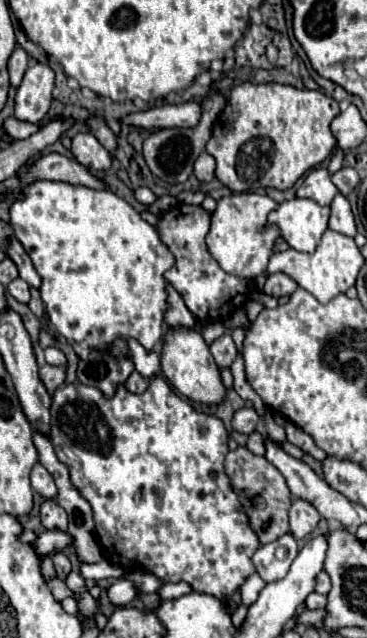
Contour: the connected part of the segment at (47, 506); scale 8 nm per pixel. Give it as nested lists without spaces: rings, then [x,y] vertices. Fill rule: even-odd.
[[[45,500],[41,506],[41,522],[47,530],[67,530],[67,512],[55,500]]]

